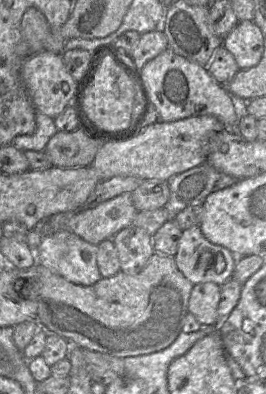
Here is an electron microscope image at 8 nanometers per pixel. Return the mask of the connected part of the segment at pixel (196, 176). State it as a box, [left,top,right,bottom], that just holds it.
[163,162,239,220]

